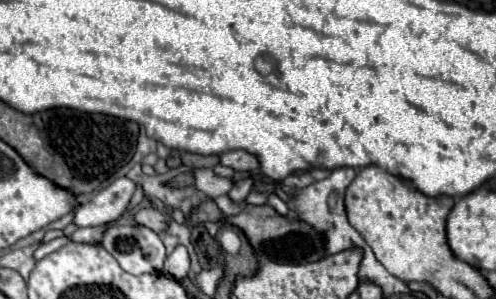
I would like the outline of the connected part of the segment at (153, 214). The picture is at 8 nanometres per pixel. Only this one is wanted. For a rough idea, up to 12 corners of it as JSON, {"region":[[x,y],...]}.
{"region":[[143,207],[135,213],[135,223],[153,229],[165,231],[165,223],[157,209]]}

